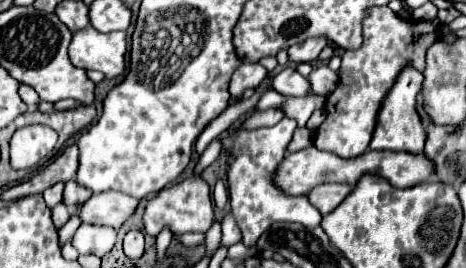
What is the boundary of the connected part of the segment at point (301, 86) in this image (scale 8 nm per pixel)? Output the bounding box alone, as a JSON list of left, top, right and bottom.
[271,67,311,97]

